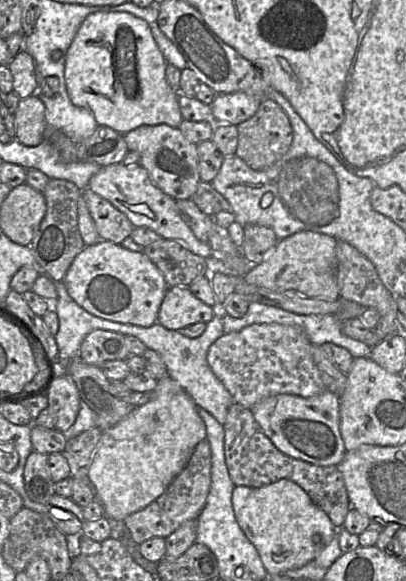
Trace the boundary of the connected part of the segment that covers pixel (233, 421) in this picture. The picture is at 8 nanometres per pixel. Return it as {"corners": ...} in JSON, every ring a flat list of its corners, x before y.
{"corners":[[233,403,227,411,226,420,223,424,224,428,224,454,225,463,232,482,236,486,247,486,252,488,260,488,270,485,282,479,293,481,299,485,311,498,311,500,322,509,330,518,332,524,338,528,344,528,343,524,351,504,345,486,342,473,337,466,318,466,302,460,294,459,283,454,264,434,250,409,245,408,241,404]]}

